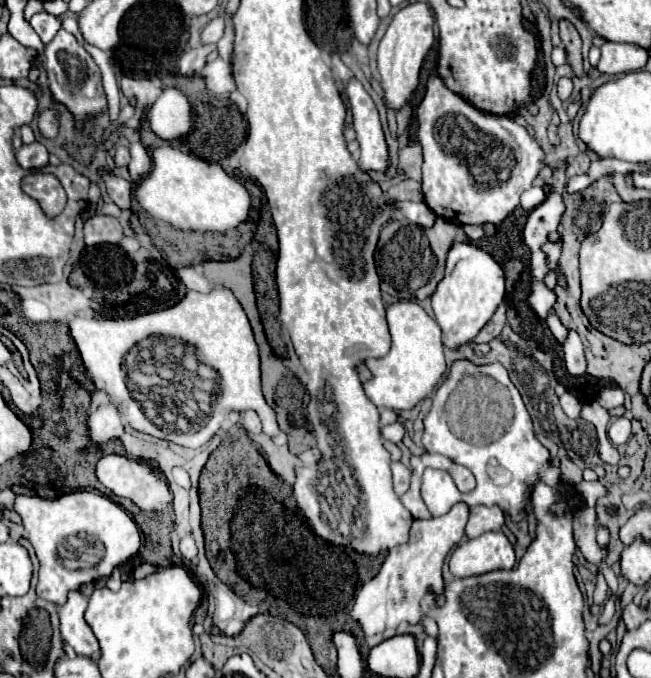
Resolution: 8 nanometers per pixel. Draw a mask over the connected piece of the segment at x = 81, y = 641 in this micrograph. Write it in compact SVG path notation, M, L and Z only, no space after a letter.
M68 592L68 598L64 604L56 606L60 616L60 632L62 638L82 656L88 656L92 660L100 658L100 646L96 644L96 638L92 636L92 630L88 628L84 620L88 598L80 592Z

